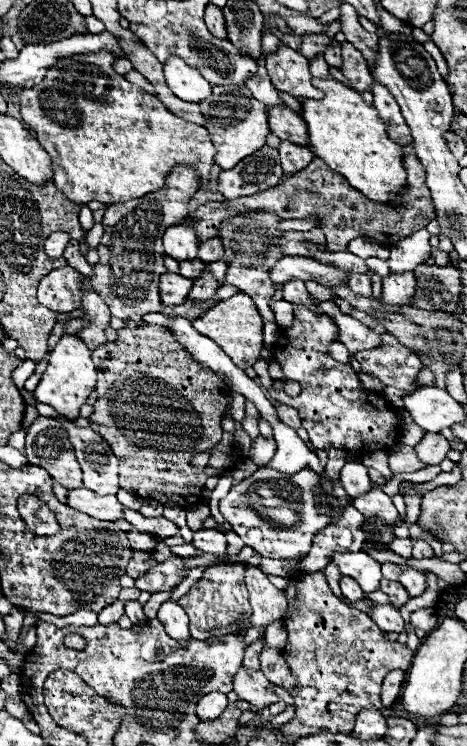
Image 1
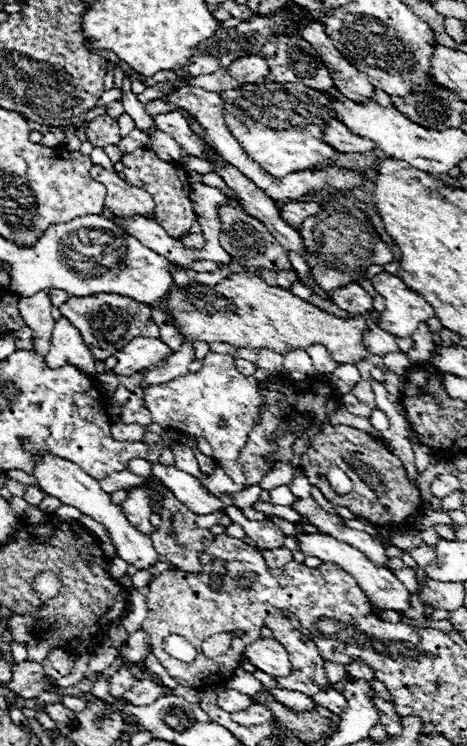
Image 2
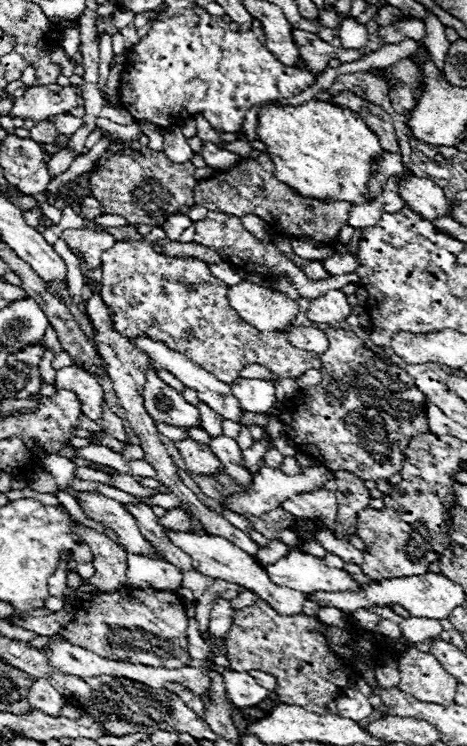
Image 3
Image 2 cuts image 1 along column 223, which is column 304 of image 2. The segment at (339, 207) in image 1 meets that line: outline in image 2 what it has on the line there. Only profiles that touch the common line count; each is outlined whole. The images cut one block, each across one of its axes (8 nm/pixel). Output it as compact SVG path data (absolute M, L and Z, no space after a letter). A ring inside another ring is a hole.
M288 202L282 206L280 210L280 216L292 224L292 228L300 230L302 228L302 222L308 218L308 216L314 216L316 212L320 212L322 206L316 204L316 202Z

